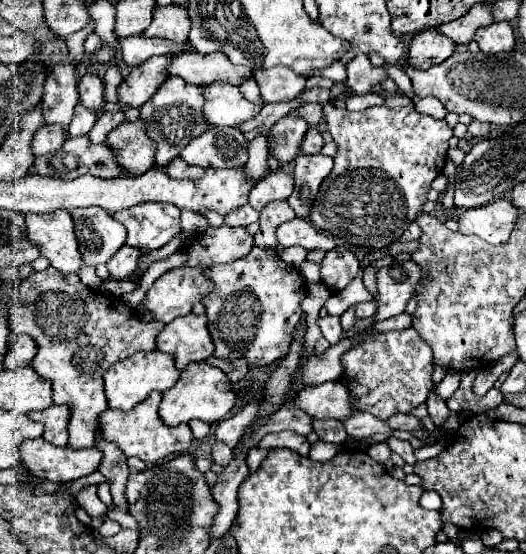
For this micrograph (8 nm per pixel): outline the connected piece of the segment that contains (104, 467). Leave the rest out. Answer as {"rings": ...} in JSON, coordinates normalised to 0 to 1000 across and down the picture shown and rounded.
{"rings":[[[194,787],[183,794],[183,805],[198,816],[194,838],[190,838],[190,852],[198,856],[202,870],[209,874],[209,892],[217,899],[217,913],[224,921],[240,921],[240,895],[236,895],[236,874],[243,863],[243,838],[240,838],[240,823],[221,809],[221,801],[202,798]]]}

